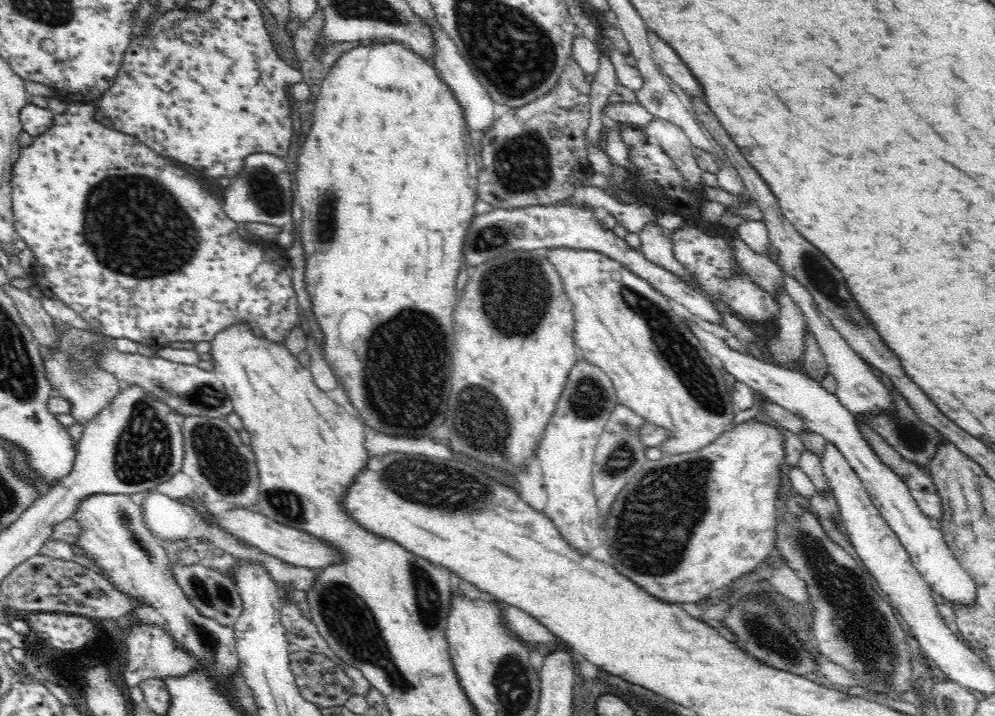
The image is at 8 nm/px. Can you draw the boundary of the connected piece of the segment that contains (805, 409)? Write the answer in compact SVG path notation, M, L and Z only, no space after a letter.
M688 321L687 324L690 325L702 346L712 356L715 356L723 364L723 368L736 380L744 382L767 397L770 402L779 404L782 408L792 412L793 415L800 417L808 431L820 434L838 448L838 451L860 477L860 481L870 495L871 503L878 509L880 516L906 549L911 565L920 573L931 590L940 594L955 608L974 606L976 583L952 555L947 542L943 539L941 530L934 528L930 517L921 511L907 484L890 467L884 465L872 451L859 430L857 416L850 412L835 394L826 391L821 382L812 379L808 374L786 369L774 362L768 363L755 357L750 358L744 353L728 347L724 339L703 330L695 322Z

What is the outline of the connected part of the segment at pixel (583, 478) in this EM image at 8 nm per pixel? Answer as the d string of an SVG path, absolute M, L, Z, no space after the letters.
M579 360L569 370L566 384L556 401L556 410L544 430L536 456L540 461L538 482L548 493L543 512L556 525L562 538L578 552L596 556L598 560L610 562L608 550L600 540L598 522L592 520L592 454L598 448L598 438L604 432L608 420L612 420L612 410L616 404L622 404L616 396L615 388L601 368Z

